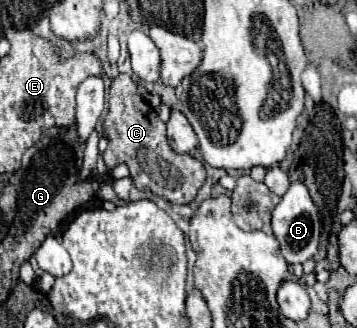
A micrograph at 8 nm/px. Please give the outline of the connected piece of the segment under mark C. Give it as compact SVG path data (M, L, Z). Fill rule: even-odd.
M120 73L112 79L108 93L108 115L104 117L104 137L108 139L108 149L104 151L104 163L108 169L124 163L130 169L130 177L140 191L152 191L170 203L192 203L196 191L204 185L206 169L202 161L188 153L176 153L166 139L166 125L160 121L156 111L138 95L136 83Z

